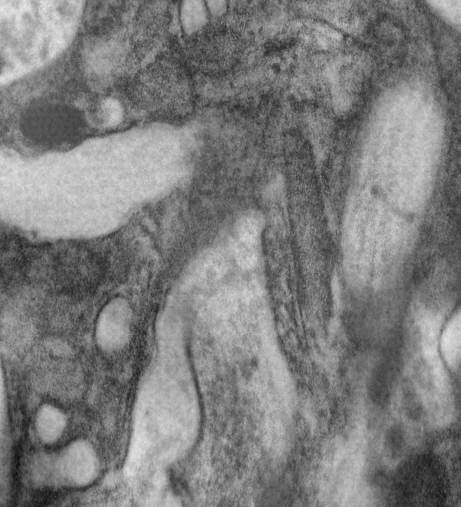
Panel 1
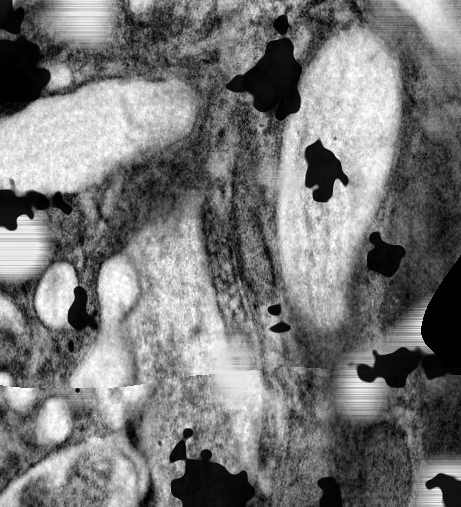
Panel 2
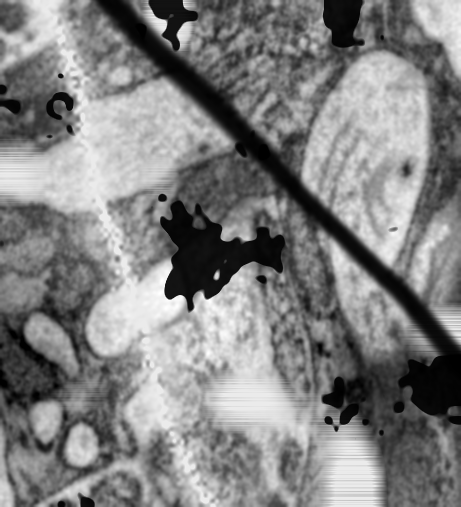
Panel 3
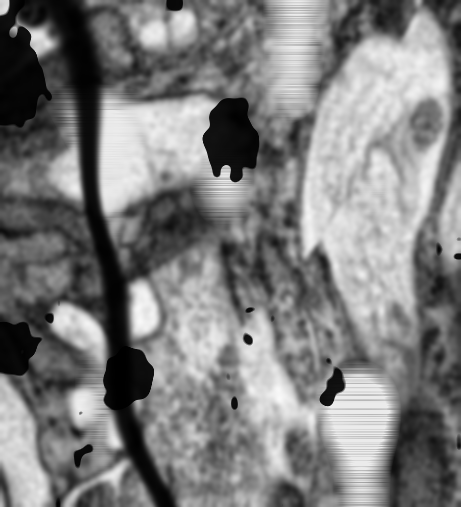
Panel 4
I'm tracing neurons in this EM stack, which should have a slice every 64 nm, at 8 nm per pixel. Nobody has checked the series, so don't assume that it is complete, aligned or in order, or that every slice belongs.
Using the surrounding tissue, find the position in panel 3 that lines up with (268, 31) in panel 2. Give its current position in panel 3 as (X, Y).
(290, 63)

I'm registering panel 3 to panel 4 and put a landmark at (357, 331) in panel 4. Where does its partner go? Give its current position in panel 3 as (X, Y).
(354, 350)

